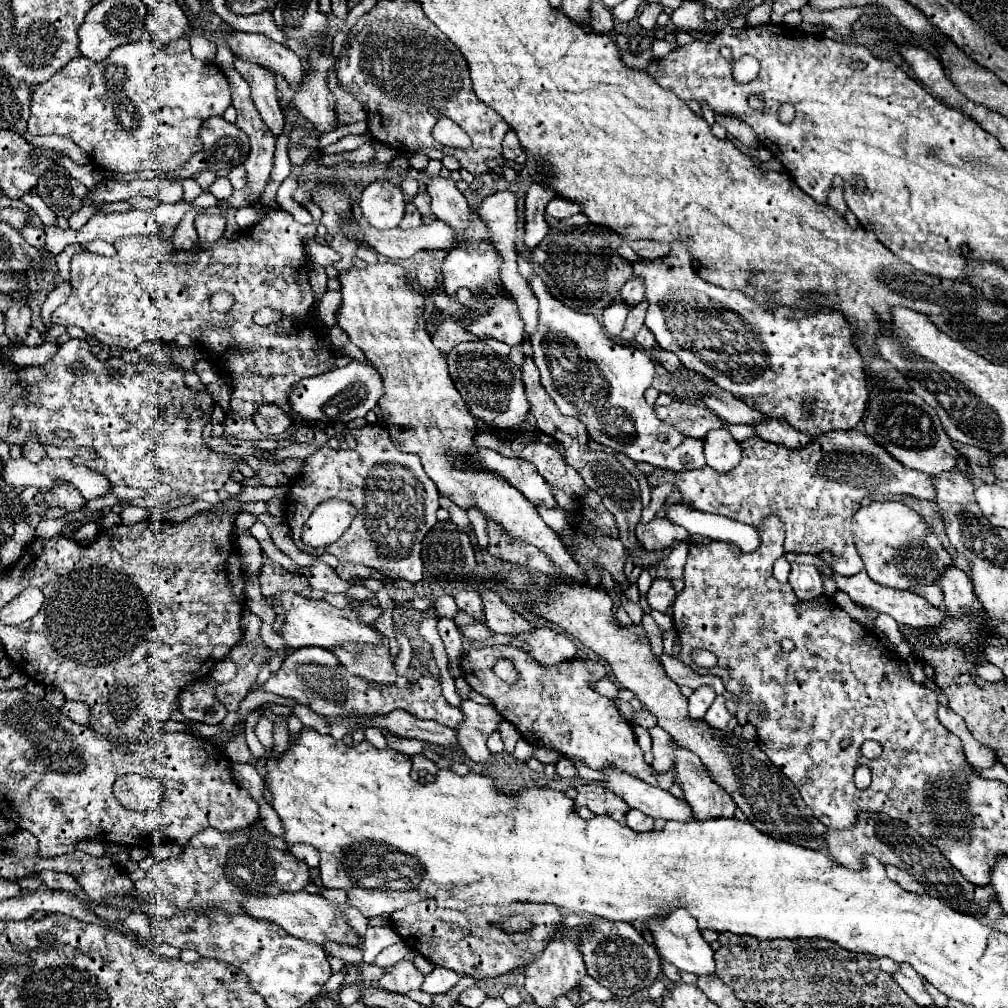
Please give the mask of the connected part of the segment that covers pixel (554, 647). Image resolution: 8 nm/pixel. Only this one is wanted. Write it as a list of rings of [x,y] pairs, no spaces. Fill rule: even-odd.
[[[534,629],[530,633],[514,635],[514,647],[526,649],[536,663],[550,667],[562,661],[570,661],[576,655],[576,647],[572,639],[564,633],[556,633],[552,629]]]

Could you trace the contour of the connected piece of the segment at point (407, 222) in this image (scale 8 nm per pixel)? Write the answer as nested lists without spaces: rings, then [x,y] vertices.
[[[406,203],[406,213],[404,213],[404,219],[400,221],[400,227],[402,229],[412,229],[412,227],[418,227],[420,223],[422,223],[420,211],[412,203]]]

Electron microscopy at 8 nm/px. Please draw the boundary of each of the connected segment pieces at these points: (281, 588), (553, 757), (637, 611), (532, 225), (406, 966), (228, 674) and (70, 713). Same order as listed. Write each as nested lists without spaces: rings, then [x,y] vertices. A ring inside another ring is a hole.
[[[270,563],[270,565],[262,567],[262,571],[260,571],[260,585],[262,585],[262,595],[264,597],[274,597],[274,595],[284,593],[284,591],[300,593],[300,591],[310,587],[308,585],[308,577],[290,573],[290,571],[282,569],[276,563]]]
[[[534,749],[532,757],[534,757],[534,759],[538,759],[540,763],[548,765],[550,763],[558,763],[558,759],[560,759],[562,755],[558,755],[558,753],[556,753],[556,751],[552,751],[552,749]]]
[[[624,595],[620,597],[620,601],[622,601],[622,607],[628,611],[630,619],[634,621],[634,625],[640,625],[642,623],[642,609],[640,609],[640,605],[638,603],[630,603]]]
[[[530,185],[524,199],[524,249],[532,251],[548,233],[548,225],[544,221],[546,203],[554,199],[552,191],[546,191],[542,185]]]
[[[400,961],[394,967],[388,967],[388,971],[380,977],[378,987],[390,993],[406,995],[412,989],[420,989],[422,981],[424,975],[410,961]]]
[[[218,661],[210,673],[210,677],[218,683],[228,683],[236,675],[236,665],[232,661]]]
[[[66,701],[64,707],[60,709],[60,713],[64,713],[70,721],[76,721],[76,723],[88,723],[88,717],[90,717],[88,705],[72,703],[72,701]]]

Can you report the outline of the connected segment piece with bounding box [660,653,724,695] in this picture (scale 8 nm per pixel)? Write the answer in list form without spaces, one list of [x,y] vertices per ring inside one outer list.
[[[666,653],[660,657],[660,661],[662,661],[664,669],[666,669],[666,675],[676,685],[680,685],[680,687],[686,685],[686,687],[692,687],[692,689],[698,689],[702,685],[710,685],[716,691],[716,695],[724,693],[724,685],[720,681],[720,677],[716,677],[716,675],[698,675],[688,665],[684,665],[680,659],[676,659],[672,655],[666,655]]]

